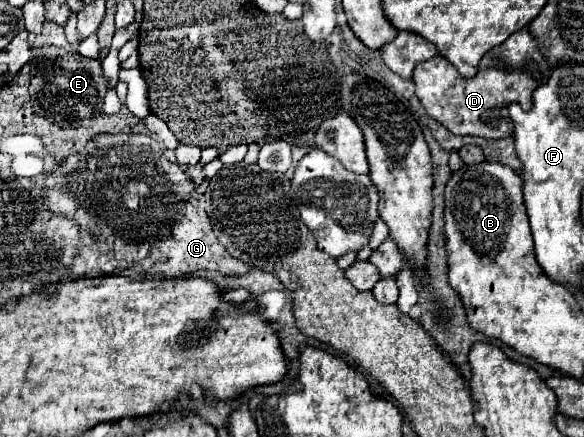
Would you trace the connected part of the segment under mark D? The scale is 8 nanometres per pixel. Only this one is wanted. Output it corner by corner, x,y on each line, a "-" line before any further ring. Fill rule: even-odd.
527,28
511,34
497,48
497,58
503,60
503,66
489,70
479,68
475,78
459,76
457,68
443,56
435,56
429,62
417,64
413,82
427,114
457,136
481,136
493,140
513,136
509,104
519,104
523,110
531,108
533,90
547,82
551,66
539,50
539,42
529,34

